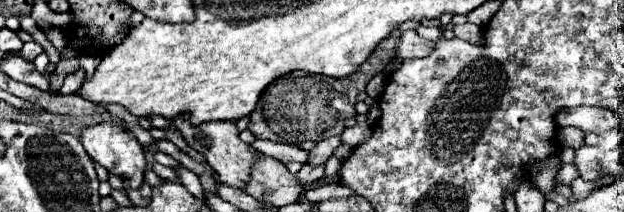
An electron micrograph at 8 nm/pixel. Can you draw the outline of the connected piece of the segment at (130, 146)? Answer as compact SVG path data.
M104 121L98 125L90 125L80 133L80 141L82 141L86 153L94 161L98 161L102 167L106 167L110 173L116 173L120 177L126 175L134 189L138 189L142 185L144 171L146 171L144 151L142 151L142 145L138 143L138 139L128 129L124 129L122 121Z

